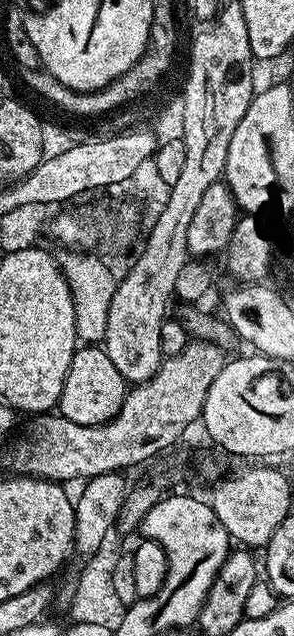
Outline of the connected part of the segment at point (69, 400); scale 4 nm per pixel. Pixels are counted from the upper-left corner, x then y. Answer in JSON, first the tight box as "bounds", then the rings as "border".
{"bounds":[57,345,128,425],"border":[[[82,345],[72,357],[72,365],[66,374],[64,389],[58,398],[57,410],[68,421],[76,421],[76,425],[100,425],[118,416],[122,402],[126,400],[128,384],[120,369],[112,365],[108,353],[98,345]]]}

